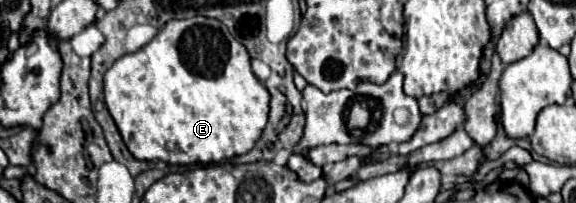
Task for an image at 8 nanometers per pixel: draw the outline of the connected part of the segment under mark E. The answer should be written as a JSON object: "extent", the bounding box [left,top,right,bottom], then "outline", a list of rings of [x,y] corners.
{"extent":[105,17,269,165],"outline":[[[191,17],[191,19],[171,19],[151,43],[147,43],[143,49],[123,55],[113,63],[113,67],[105,73],[105,103],[109,107],[111,117],[115,119],[115,125],[127,145],[127,149],[133,153],[137,159],[145,161],[165,161],[171,165],[195,165],[195,163],[219,163],[221,159],[231,159],[235,155],[243,155],[251,151],[261,137],[261,131],[265,129],[267,123],[267,113],[269,113],[269,91],[265,85],[253,75],[251,71],[251,57],[247,49],[229,33],[229,29],[211,17]]]}

